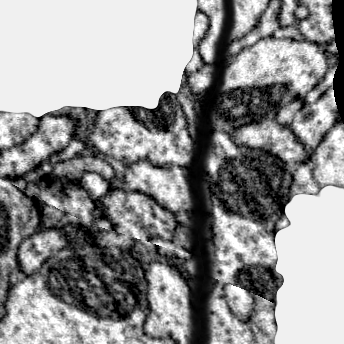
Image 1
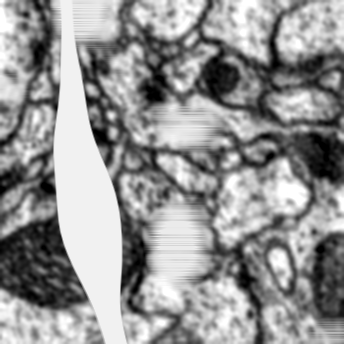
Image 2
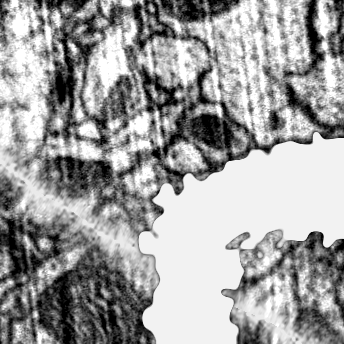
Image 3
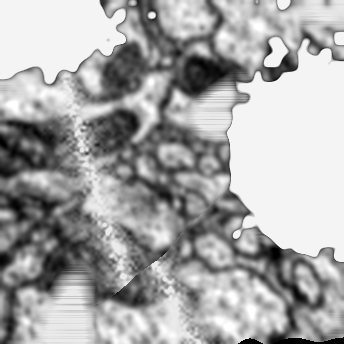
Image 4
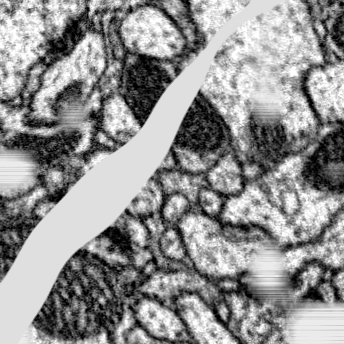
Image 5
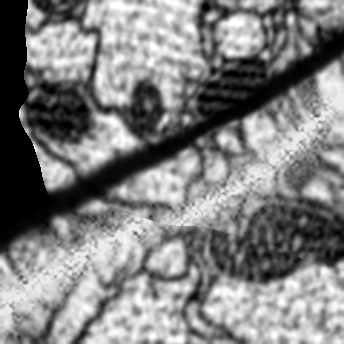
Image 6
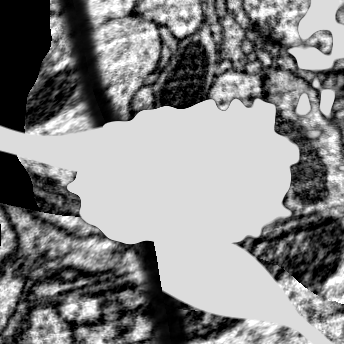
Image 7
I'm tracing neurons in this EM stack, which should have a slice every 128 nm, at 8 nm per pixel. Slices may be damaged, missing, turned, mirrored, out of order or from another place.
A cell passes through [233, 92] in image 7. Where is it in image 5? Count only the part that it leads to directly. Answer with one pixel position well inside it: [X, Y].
[118, 121]

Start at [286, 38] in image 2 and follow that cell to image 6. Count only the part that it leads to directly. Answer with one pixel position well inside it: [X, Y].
[61, 53]

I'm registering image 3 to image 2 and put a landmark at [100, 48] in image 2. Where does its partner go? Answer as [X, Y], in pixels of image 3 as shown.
[100, 94]

